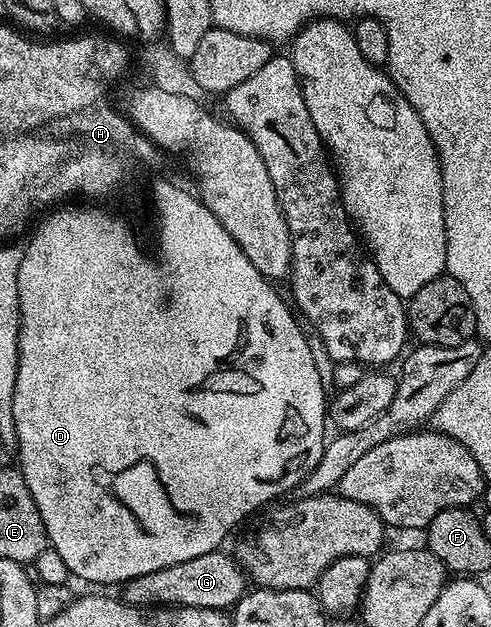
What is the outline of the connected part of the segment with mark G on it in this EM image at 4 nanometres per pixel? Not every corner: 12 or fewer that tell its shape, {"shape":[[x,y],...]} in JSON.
{"shape":[[219,549],[121,584],[130,605],[233,608],[248,584]]}

